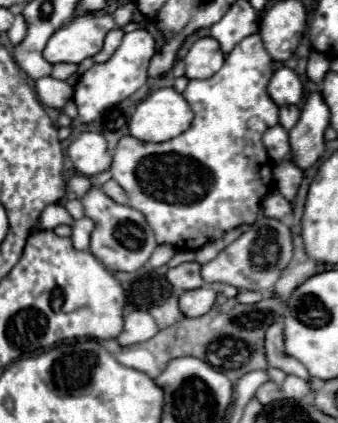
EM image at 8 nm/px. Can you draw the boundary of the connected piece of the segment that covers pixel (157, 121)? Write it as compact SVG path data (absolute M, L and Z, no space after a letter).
M159 88L149 94L130 117L131 136L143 142L165 142L183 134L193 120L193 112L175 88Z

